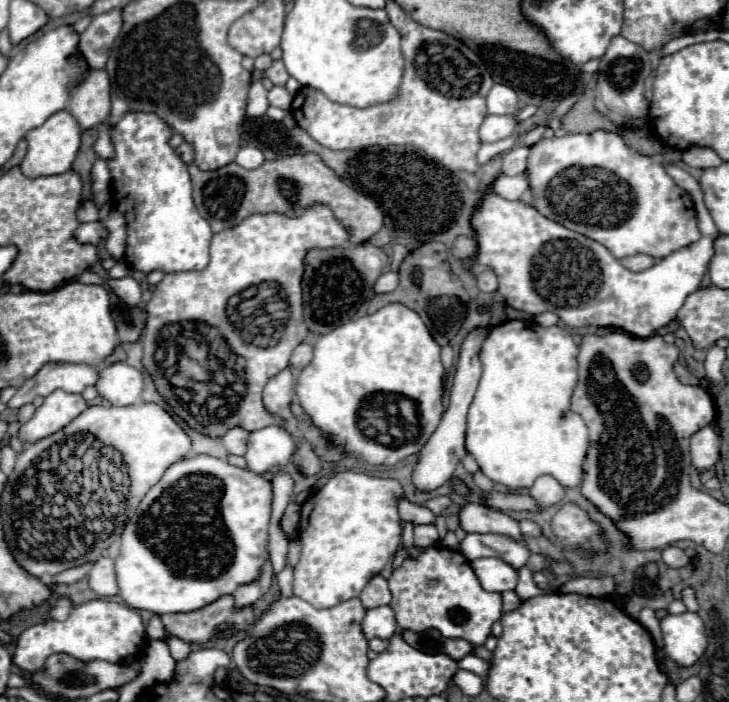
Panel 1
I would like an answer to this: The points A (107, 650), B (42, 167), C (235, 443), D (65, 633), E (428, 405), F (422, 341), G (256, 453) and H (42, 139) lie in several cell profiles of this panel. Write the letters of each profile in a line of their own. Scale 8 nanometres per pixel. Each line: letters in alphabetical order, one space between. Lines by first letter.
A D
B H
C
E F
G

